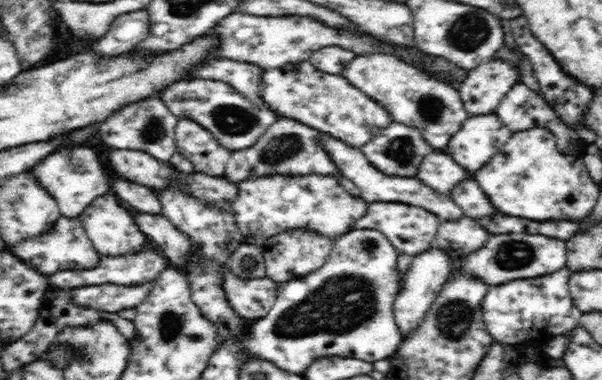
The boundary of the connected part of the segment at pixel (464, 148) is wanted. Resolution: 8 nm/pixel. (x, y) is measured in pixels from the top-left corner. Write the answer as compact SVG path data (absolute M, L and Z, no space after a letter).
M495 112L468 116L446 148L459 166L477 172L503 148L512 134Z

